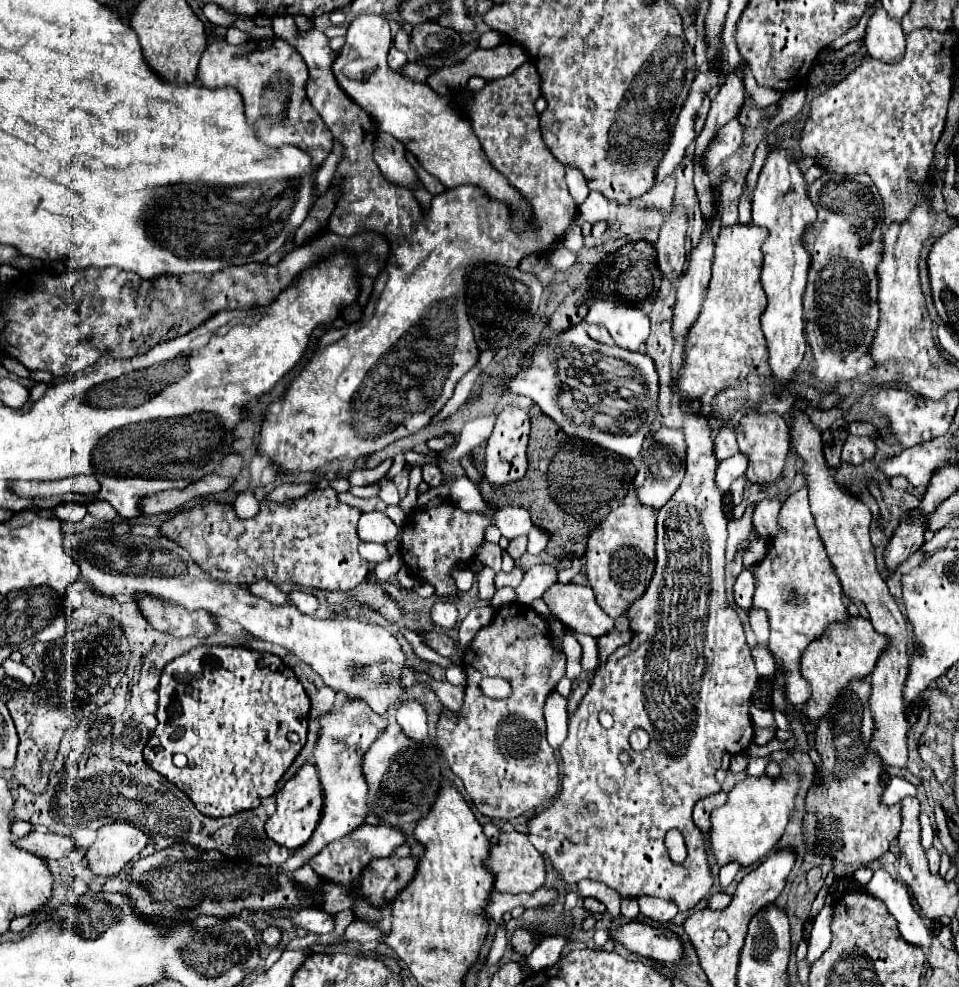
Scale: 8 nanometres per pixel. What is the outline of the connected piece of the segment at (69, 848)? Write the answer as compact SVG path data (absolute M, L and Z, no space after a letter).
M31 832L25 838L17 840L19 848L37 854L39 858L49 858L49 860L61 860L73 852L73 840L59 836L59 834L35 834Z

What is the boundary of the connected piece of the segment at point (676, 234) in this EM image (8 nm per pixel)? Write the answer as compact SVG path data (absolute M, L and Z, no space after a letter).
M675 206L661 226L659 240L655 244L657 250L657 266L665 280L679 280L685 264L685 230L687 216L685 208Z

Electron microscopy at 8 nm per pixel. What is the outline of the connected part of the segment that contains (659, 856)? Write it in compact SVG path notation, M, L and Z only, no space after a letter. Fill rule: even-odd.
M679 404L683 414L685 414L685 426L683 426L683 436L685 436L685 444L687 444L687 460L685 460L685 478L681 482L681 486L675 490L673 498L659 510L657 514L657 564L655 564L655 572L651 576L651 582L647 586L647 590L643 592L643 596L639 600L635 600L631 604L631 608L627 610L627 616L629 616L629 630L633 634L631 642L617 648L609 660L605 664L601 664L595 672L595 678L585 694L585 698L577 704L575 712L569 714L569 734L565 738L565 742L561 744L559 748L559 758L561 758L561 766L563 766L563 778L561 778L561 790L559 790L559 796L555 800L555 804L551 804L549 808L545 808L543 812L531 816L527 820L527 836L529 836L529 842L545 856L549 858L551 866L555 868L555 872L559 874L559 878L573 886L577 884L579 880L583 878L589 878L589 880L597 880L597 882L603 882L605 886L613 888L619 896L623 898L639 898L639 896L655 896L655 898L663 898L663 900L669 900L669 902L675 902L679 906L681 912L687 912L691 908L695 908L703 898L709 896L709 890L713 886L713 878L711 878L711 870L709 870L709 862L707 862L707 850L705 850L705 842L703 842L703 834L701 830L695 826L691 814L693 814L693 806L695 802L699 802L701 798L709 796L709 794L715 794L721 790L721 786L717 784L715 780L715 772L721 768L721 756L723 752L731 752L731 754L737 754L737 752L743 752L749 748L751 740L753 740L753 724L751 724L751 716L749 716L749 704L751 704L751 694L755 690L755 684L757 684L757 670L755 670L755 662L753 662L753 656L751 656L751 648L747 646L747 640L745 640L745 632L743 632L743 624L741 624L741 618L737 614L737 610L733 610L729 604L727 604L727 598L725 598L725 542L727 542L727 516L725 516L725 510L723 510L723 492L717 488L715 484L715 470L717 470L717 460L715 460L715 454L713 454L713 438L711 438L711 430L707 428L707 420L697 416L695 412L695 404ZM599 710L607 710L615 724L611 730L605 730L601 728L599 720L597 720L597 714ZM633 728L643 728L649 736L651 736L651 742L649 742L649 748L643 750L643 752L635 752L631 746L629 746L629 734ZM621 752L627 752L631 756L631 762L629 764L621 764L619 756ZM587 804L595 804L597 810L595 812L587 812ZM671 828L677 828L683 836L685 836L685 844L687 844L687 860L683 864L673 864L667 856L667 850L665 850L665 844L663 844L663 838L665 838L665 832L671 830Z

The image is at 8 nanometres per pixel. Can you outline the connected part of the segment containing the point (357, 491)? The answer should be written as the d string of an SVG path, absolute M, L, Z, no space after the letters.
M375 482L375 484L369 484L369 486L351 486L349 492L355 494L355 496L363 496L363 498L375 498L381 492L381 484Z

